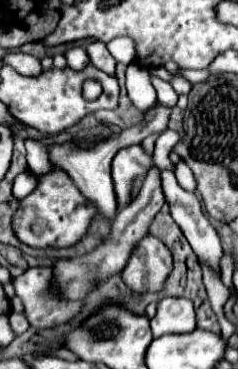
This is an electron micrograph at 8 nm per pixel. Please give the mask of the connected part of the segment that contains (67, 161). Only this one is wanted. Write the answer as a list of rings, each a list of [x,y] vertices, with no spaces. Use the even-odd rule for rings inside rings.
[[[156,107],[152,111],[146,113],[146,119],[136,125],[136,127],[130,127],[118,135],[110,135],[106,141],[98,143],[94,149],[80,149],[80,147],[74,147],[74,143],[64,143],[64,145],[58,145],[58,147],[50,147],[50,161],[54,165],[58,165],[62,171],[66,171],[74,183],[78,185],[78,189],[90,199],[96,203],[98,207],[98,213],[104,215],[104,217],[112,217],[116,211],[118,211],[118,205],[116,205],[116,195],[114,195],[114,185],[112,185],[112,177],[110,177],[110,163],[114,159],[114,155],[122,149],[122,147],[130,147],[134,143],[142,143],[144,137],[148,137],[150,133],[162,133],[166,129],[166,123],[168,123],[168,117],[170,117],[170,109],[168,107]]]

